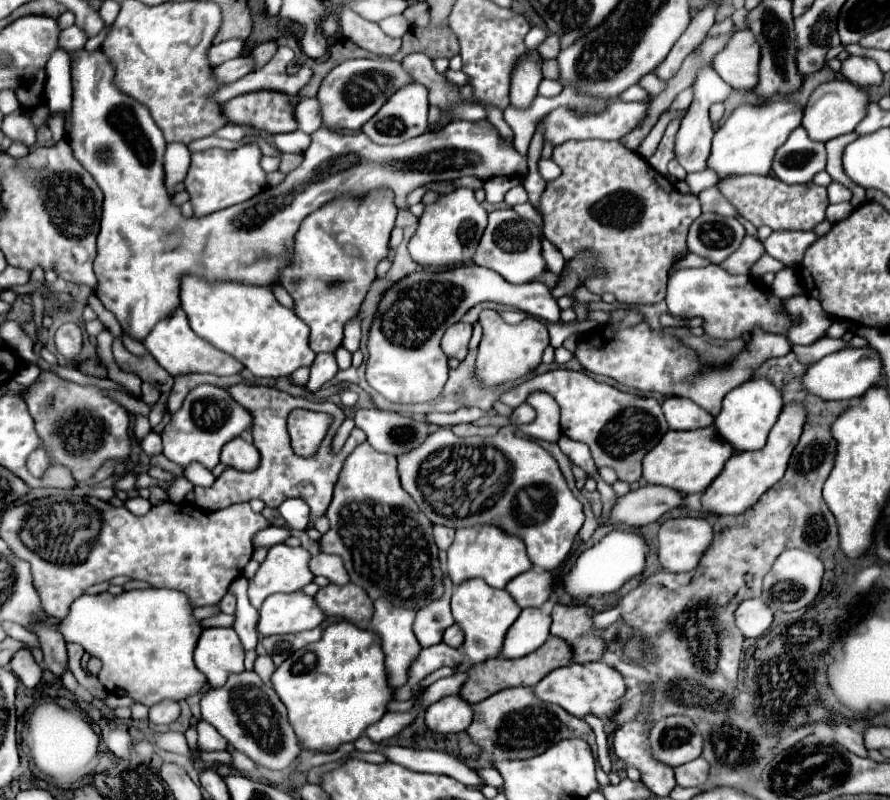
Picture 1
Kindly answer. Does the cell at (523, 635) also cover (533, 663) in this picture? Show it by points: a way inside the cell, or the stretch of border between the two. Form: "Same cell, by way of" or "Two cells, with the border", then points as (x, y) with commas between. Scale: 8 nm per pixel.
Two cells, with the border (499, 657), (505, 659), (523, 658), (540, 648), (548, 640), (549, 636)

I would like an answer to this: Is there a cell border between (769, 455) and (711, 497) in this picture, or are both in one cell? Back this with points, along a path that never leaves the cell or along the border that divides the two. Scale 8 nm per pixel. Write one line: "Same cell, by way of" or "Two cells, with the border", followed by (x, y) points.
Same cell, by way of (744, 482), (712, 498)

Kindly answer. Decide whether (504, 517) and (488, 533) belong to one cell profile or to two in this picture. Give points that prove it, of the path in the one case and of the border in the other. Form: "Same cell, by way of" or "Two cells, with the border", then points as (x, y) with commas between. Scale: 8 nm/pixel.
Two cells, with the border (455, 529), (465, 528), (474, 524), (495, 524), (502, 528), (504, 532), (522, 538), (534, 568)

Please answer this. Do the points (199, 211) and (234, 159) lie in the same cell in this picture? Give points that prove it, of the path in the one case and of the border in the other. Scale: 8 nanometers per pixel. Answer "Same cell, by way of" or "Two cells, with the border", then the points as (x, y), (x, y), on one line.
Same cell, by way of (212, 183)

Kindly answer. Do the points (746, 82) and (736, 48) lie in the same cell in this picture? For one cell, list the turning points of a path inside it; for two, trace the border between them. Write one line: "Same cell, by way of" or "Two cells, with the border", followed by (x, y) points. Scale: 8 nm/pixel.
Same cell, by way of (742, 65)

